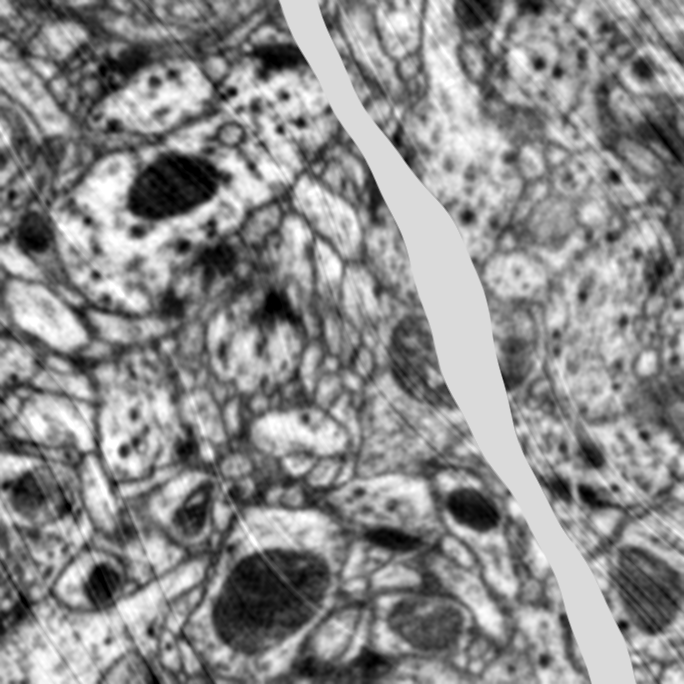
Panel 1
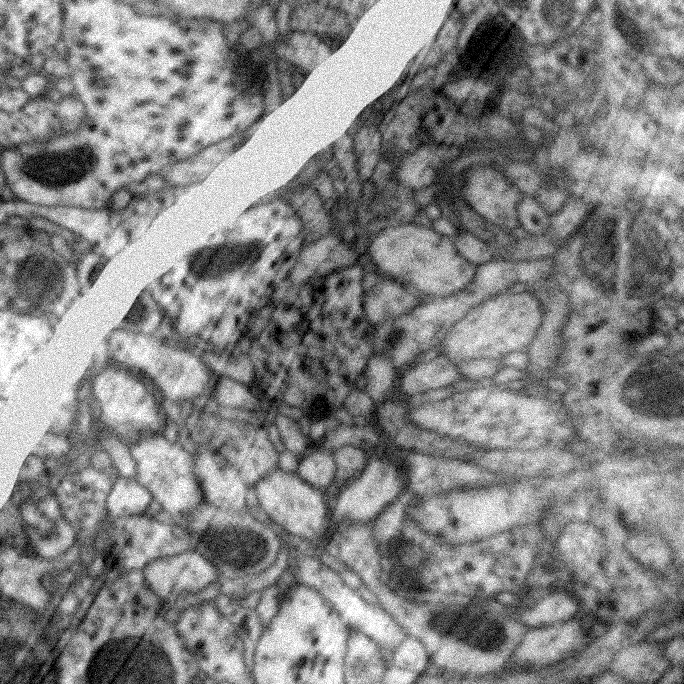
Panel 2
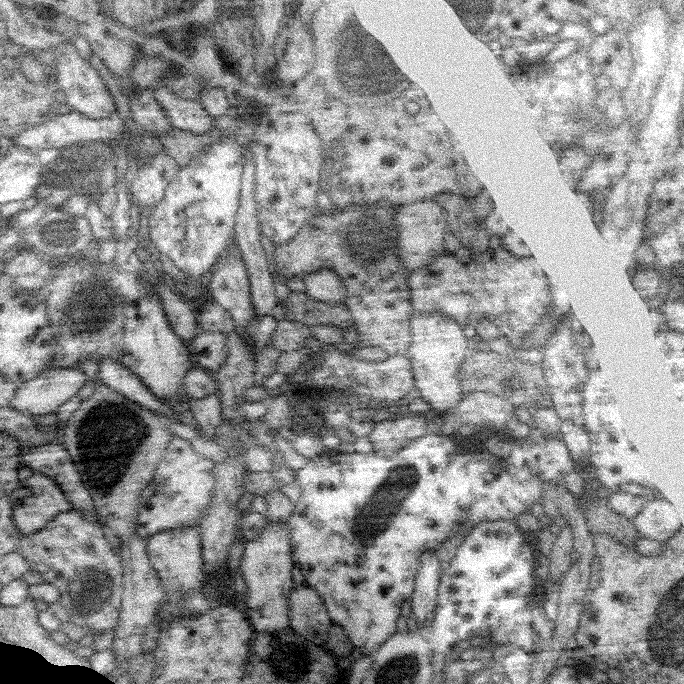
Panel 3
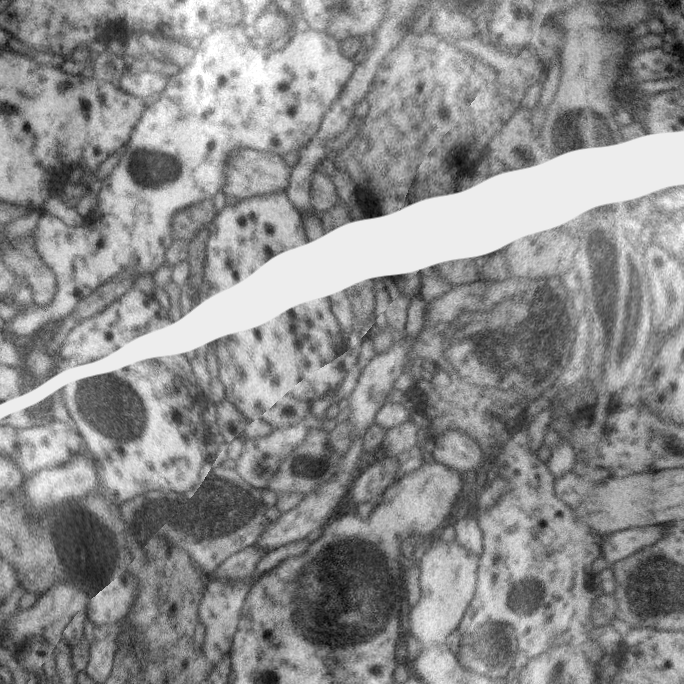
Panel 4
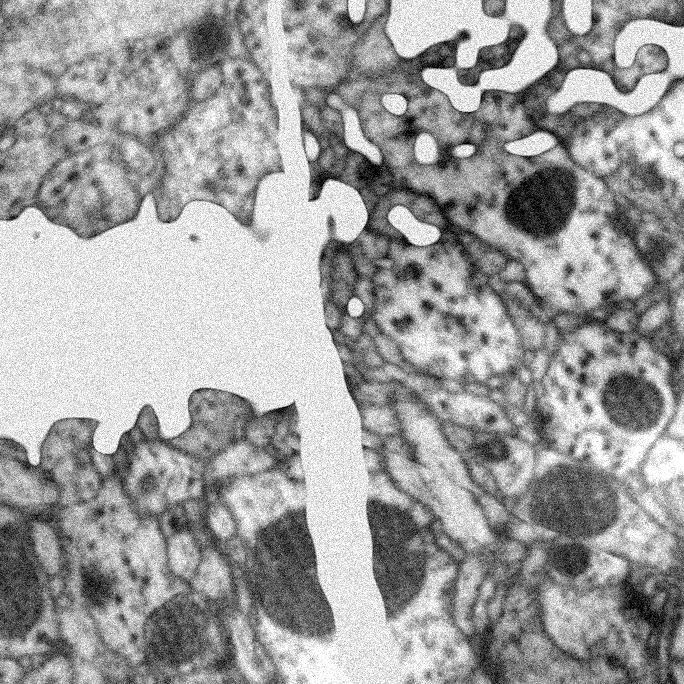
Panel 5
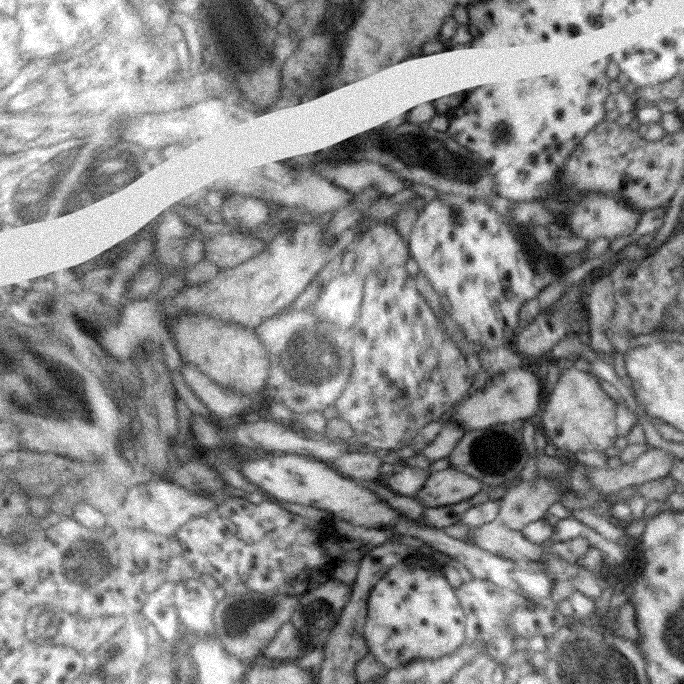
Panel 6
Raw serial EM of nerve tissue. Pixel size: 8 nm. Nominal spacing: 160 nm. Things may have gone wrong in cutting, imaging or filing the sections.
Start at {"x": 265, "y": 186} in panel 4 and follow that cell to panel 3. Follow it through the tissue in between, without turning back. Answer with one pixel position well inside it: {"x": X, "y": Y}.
{"x": 438, "y": 344}

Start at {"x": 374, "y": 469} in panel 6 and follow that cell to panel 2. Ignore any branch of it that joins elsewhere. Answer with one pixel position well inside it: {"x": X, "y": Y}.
{"x": 348, "y": 462}

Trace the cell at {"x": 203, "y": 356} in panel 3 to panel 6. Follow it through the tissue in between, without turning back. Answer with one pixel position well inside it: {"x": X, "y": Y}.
{"x": 406, "y": 483}

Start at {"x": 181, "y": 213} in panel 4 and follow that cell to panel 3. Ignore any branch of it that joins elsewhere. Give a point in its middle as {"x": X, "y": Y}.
{"x": 387, "y": 439}

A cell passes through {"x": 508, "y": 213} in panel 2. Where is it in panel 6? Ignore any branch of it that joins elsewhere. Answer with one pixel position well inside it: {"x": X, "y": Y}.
{"x": 243, "y": 211}

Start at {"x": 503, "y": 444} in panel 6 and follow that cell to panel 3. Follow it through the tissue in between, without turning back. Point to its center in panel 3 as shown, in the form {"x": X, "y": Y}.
{"x": 206, "y": 412}

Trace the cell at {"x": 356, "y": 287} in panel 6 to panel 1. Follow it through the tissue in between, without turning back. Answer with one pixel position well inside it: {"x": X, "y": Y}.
{"x": 434, "y": 378}

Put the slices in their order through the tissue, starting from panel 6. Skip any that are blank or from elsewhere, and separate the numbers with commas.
6, 2, 3, 1, 5, 4

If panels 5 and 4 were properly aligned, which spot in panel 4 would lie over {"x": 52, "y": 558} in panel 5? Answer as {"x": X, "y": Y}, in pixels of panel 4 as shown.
{"x": 602, "y": 558}

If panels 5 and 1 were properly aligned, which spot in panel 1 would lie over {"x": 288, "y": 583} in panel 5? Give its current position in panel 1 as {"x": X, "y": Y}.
{"x": 288, "y": 607}

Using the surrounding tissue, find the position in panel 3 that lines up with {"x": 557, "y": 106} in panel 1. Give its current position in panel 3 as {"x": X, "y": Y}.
{"x": 643, "y": 188}

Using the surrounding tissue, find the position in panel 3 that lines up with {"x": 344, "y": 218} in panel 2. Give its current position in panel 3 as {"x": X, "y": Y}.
{"x": 451, "y": 409}

